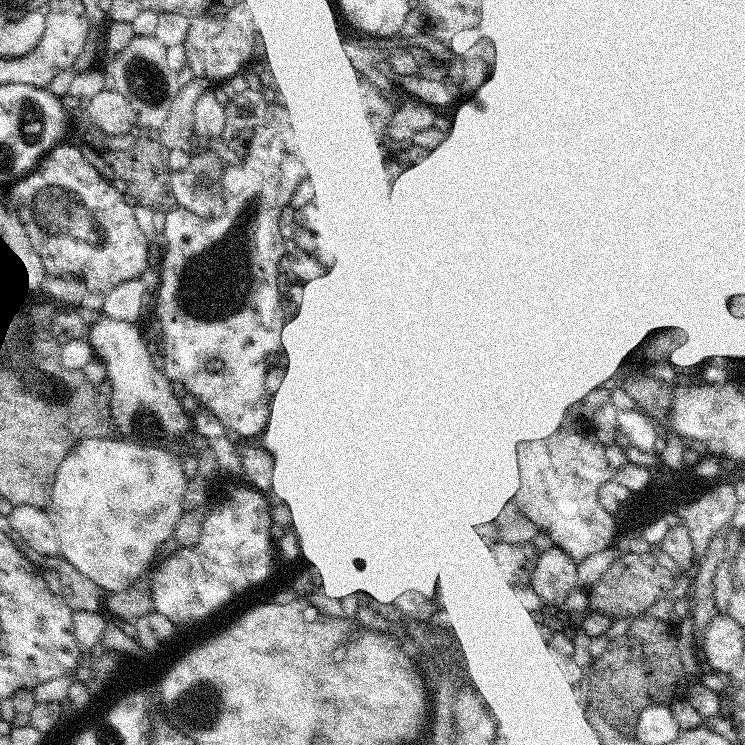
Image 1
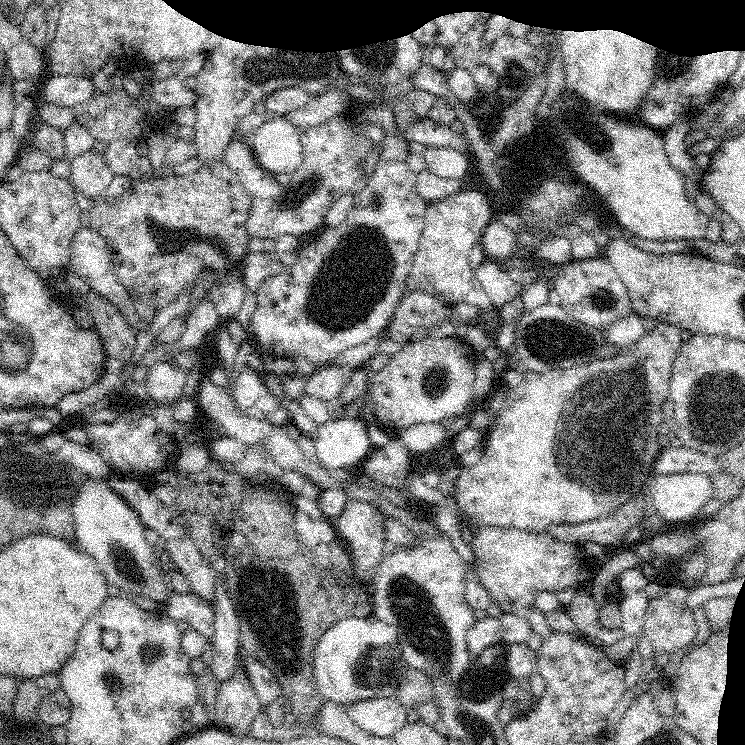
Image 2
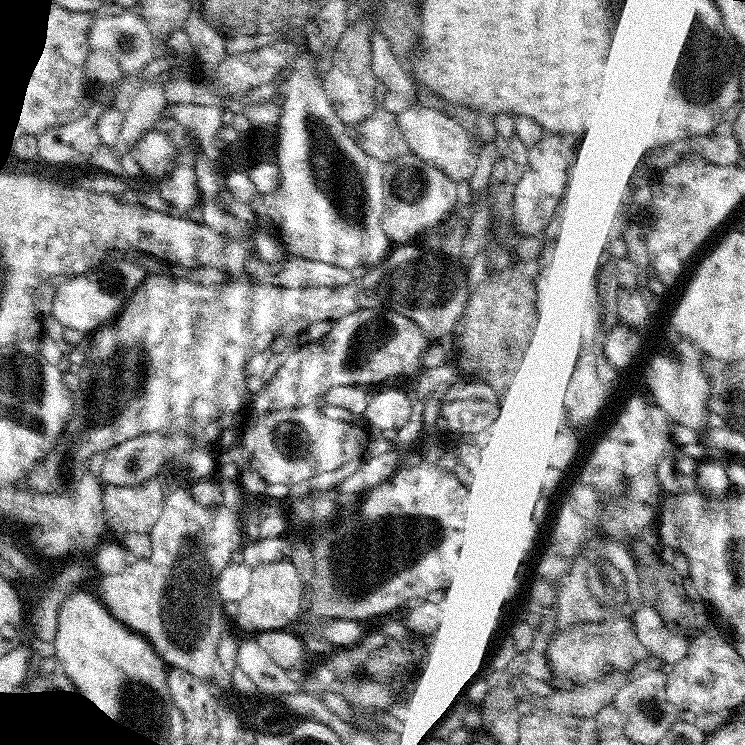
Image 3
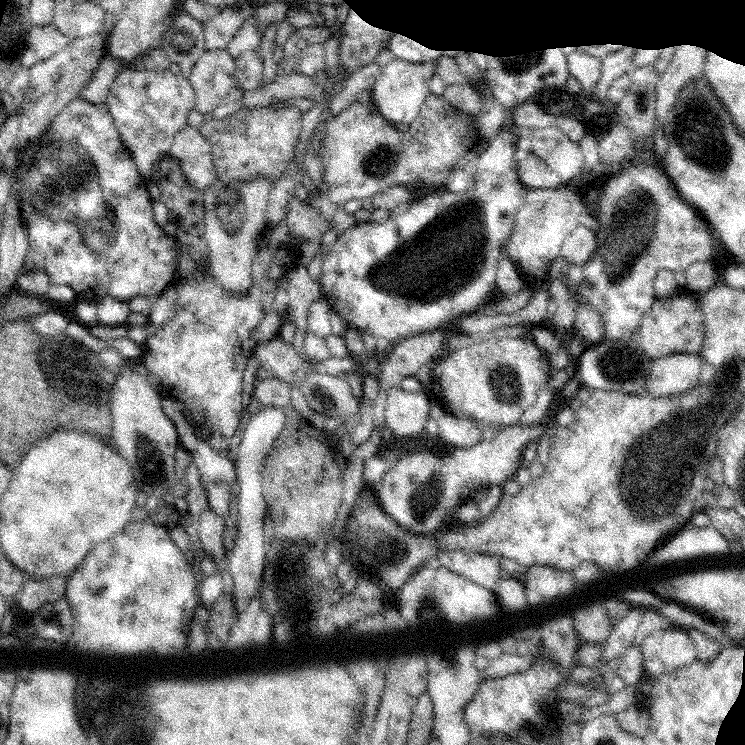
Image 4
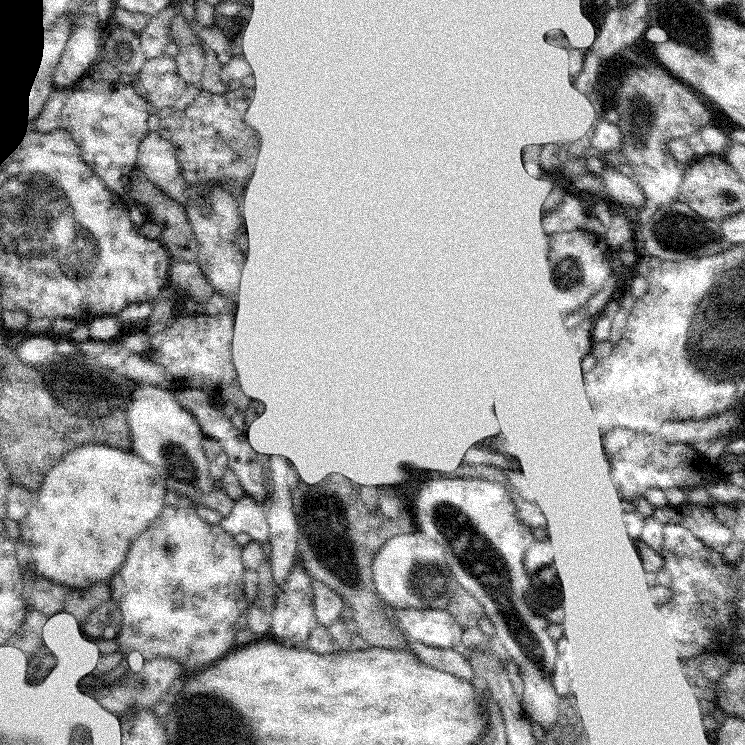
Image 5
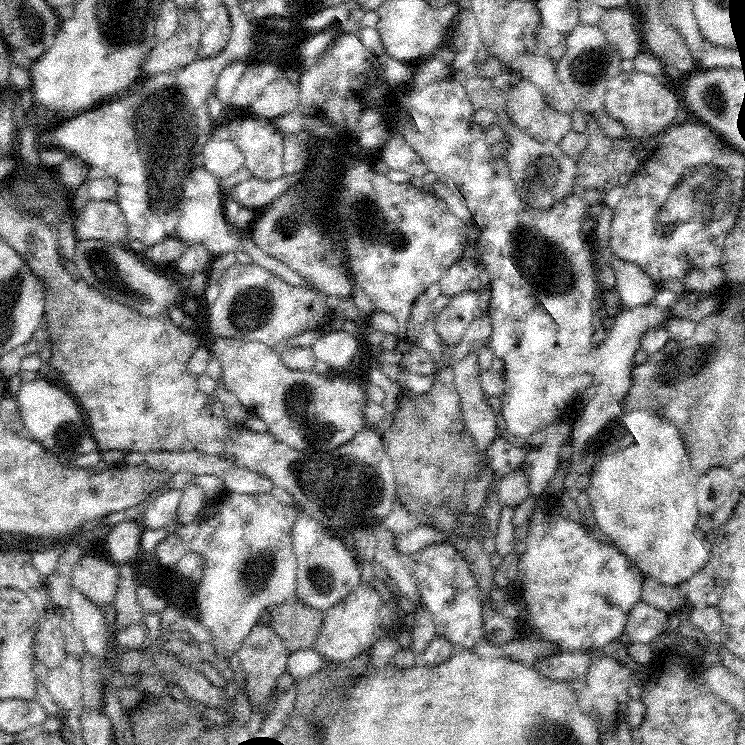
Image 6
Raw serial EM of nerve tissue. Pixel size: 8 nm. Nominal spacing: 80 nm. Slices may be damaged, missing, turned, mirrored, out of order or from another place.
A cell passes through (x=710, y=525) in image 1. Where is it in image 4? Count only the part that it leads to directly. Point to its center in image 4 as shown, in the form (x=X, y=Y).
(x=590, y=618)

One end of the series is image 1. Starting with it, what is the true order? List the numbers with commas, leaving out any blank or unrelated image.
1, 6, 3, 4, 5, 2

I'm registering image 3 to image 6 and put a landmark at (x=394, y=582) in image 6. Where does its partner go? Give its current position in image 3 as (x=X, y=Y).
(x=487, y=194)

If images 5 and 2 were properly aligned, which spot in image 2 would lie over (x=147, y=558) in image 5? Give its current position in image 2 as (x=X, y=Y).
(x=91, y=646)

